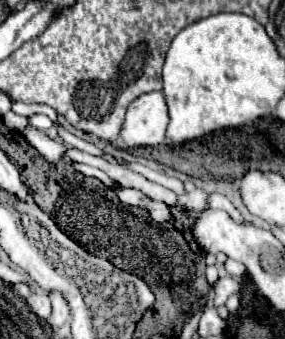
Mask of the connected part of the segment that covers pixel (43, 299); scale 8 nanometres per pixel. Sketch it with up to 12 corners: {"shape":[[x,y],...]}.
{"shape":[[36,292],[26,302],[42,322],[50,318],[48,294]]}

